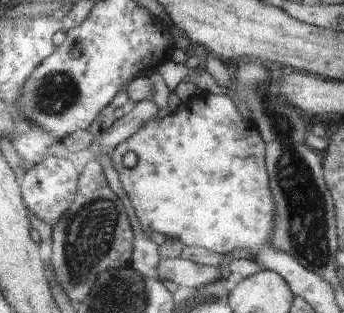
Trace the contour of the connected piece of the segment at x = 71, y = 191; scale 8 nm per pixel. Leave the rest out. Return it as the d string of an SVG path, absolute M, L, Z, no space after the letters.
M49 156L22 176L23 198L31 212L47 224L55 224L75 200L78 191L77 170L69 159Z

